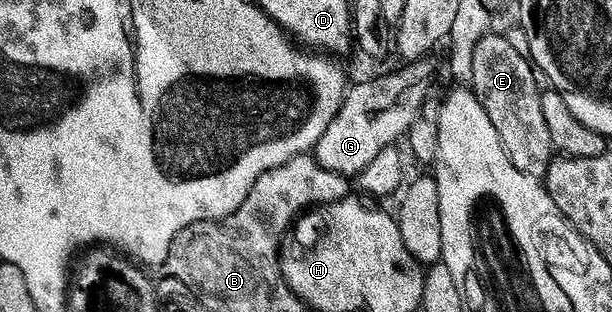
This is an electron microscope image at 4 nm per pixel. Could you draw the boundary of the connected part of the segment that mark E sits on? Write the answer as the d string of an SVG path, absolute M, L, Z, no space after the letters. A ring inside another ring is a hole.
M506 41L489 42L478 42L474 46L471 90L487 111L487 117L491 117L491 125L495 125L495 133L499 133L499 141L503 141L503 149L515 169L533 179L541 179L555 158L551 133L547 133L547 123L543 121L542 88L537 87L534 68L526 56L517 53Z

